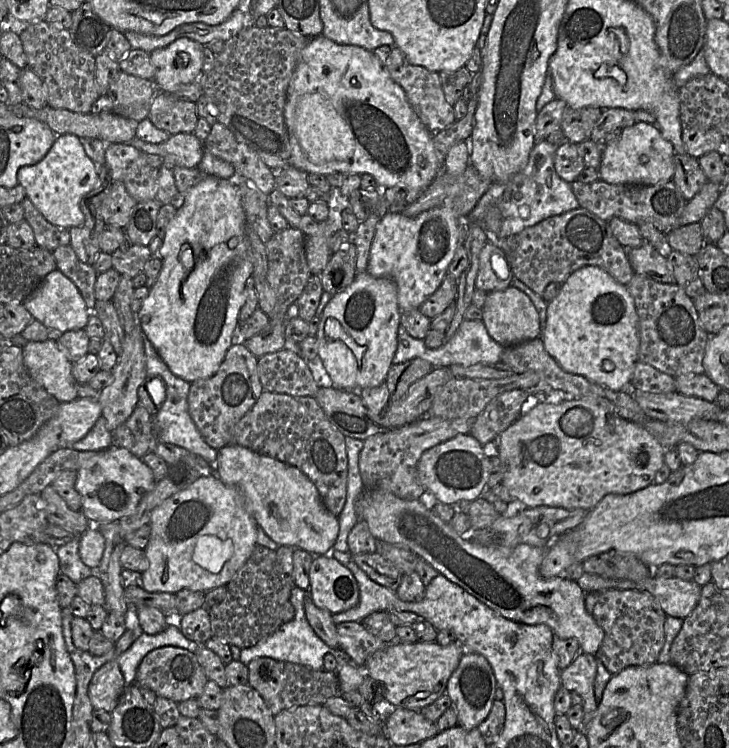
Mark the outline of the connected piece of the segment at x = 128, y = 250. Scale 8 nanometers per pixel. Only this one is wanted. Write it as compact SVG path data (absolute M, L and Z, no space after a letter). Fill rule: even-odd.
M123 243L122 246L111 254L112 268L121 276L135 277L145 268L145 264L152 253L148 246L132 243Z

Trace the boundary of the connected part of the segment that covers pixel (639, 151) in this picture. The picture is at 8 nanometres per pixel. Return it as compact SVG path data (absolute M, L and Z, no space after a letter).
M635 123L622 129L617 138L605 141L598 168L599 180L617 185L655 185L671 181L675 154L672 143L663 138L655 123Z

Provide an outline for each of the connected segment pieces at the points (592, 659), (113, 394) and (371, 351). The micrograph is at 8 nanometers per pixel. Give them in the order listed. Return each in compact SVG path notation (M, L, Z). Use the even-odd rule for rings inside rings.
M580 653L568 667L560 672L561 687L571 693L577 693L583 700L582 730L585 732L598 707L594 695L598 661L595 655Z
M139 325L135 326L131 334L125 335L122 352L111 372L113 381L109 386L99 391L97 400L102 408L101 416L106 420L106 428L113 432L130 417L138 406L139 388L142 385L145 386L150 380L146 372L144 333Z
M367 271L357 273L354 281L343 292L331 297L324 308L315 337L318 340L318 360L332 381L333 387L345 391L359 391L385 383L398 346L400 316L394 281L386 277L373 277Z

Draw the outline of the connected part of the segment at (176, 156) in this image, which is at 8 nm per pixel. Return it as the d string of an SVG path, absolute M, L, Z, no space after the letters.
M179 133L159 144L145 142L134 137L129 143L133 147L163 157L167 167L196 167L202 160L205 151L204 143L194 133Z

